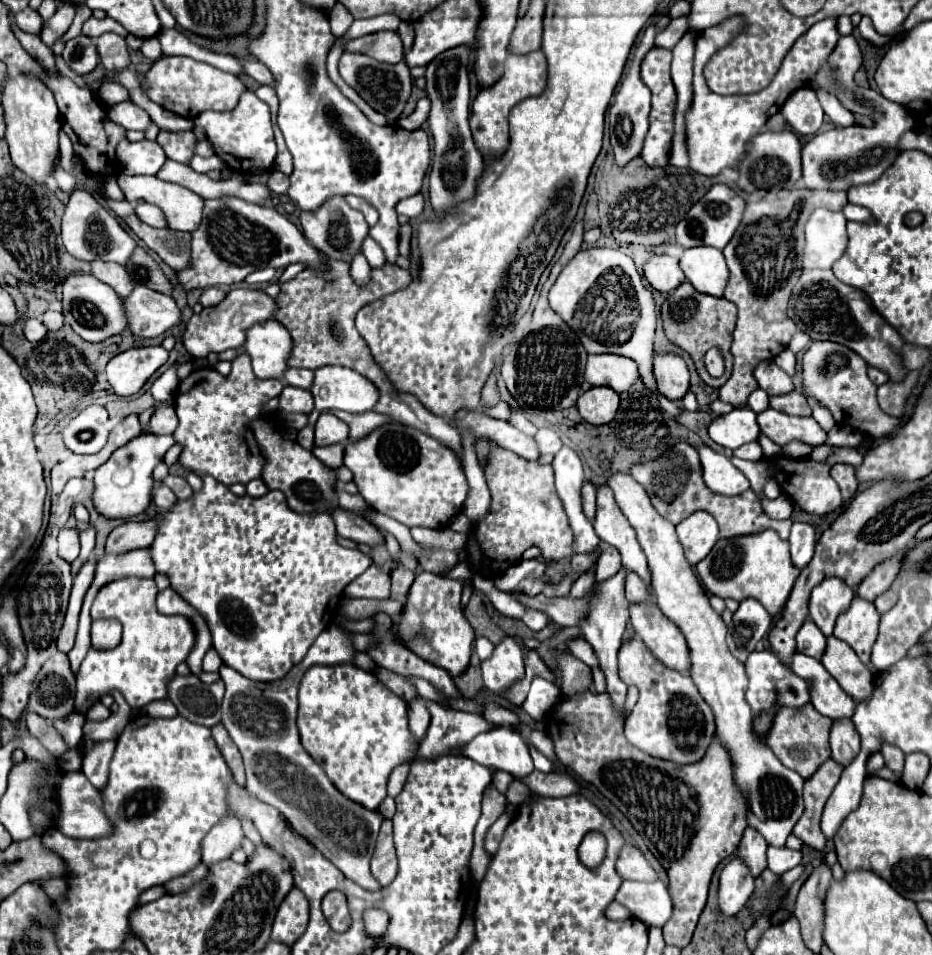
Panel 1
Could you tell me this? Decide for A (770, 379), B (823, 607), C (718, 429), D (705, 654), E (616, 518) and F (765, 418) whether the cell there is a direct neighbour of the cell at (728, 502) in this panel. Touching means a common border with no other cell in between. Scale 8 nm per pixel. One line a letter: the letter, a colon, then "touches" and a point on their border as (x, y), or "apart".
A: apart
B: apart
C: apart
D: touches (650, 500)
E: apart
F: apart

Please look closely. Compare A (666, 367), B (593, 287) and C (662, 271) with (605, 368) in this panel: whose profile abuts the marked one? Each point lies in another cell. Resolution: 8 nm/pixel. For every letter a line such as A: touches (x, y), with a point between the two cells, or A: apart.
A: apart
B: touches (620, 355)
C: apart

